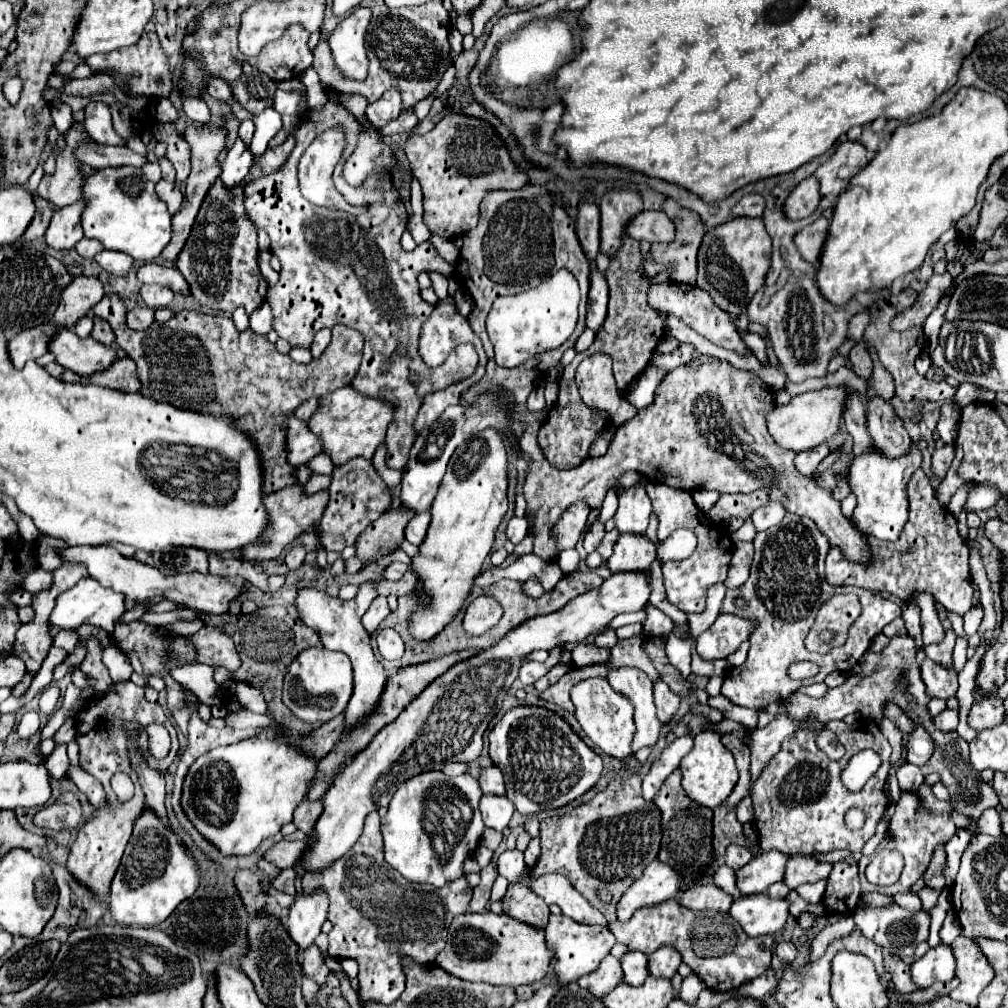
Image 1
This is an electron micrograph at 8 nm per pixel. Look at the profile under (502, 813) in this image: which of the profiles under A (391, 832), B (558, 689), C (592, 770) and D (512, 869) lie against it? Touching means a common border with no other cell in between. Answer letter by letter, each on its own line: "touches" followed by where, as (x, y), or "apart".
A: touches (481, 812)
B: apart
C: touches (512, 803)
D: apart

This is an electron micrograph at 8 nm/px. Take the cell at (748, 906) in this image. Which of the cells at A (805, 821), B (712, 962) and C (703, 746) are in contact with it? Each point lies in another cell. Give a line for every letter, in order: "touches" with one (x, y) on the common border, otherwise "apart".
A: apart
B: touches (746, 932)
C: apart

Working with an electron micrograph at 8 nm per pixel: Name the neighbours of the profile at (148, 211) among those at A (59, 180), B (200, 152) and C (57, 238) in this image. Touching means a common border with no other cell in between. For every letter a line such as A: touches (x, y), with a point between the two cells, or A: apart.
A: touches (82, 185)
B: touches (170, 237)
C: touches (81, 214)

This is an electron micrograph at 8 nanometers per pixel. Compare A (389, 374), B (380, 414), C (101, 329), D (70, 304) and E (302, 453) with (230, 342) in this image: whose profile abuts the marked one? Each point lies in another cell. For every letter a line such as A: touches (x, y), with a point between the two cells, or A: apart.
A: touches (362, 347)
B: touches (334, 390)
C: touches (110, 326)
D: touches (98, 302)
E: touches (285, 444)

